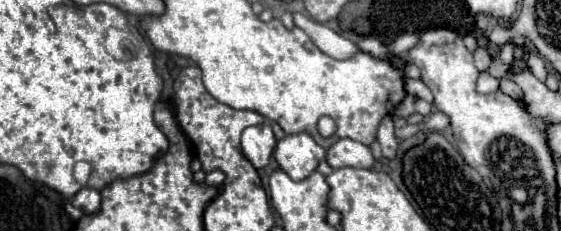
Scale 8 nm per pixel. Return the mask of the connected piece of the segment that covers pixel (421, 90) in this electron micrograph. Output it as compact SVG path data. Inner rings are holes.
M406 79L406 91L408 91L410 95L418 95L418 97L422 97L422 99L424 99L424 101L428 101L428 103L432 103L432 101L434 101L432 91L430 91L422 81Z

